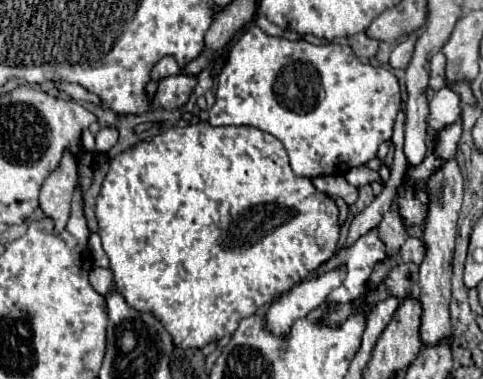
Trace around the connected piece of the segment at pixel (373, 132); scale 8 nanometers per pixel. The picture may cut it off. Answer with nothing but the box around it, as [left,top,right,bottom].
[209,23,401,179]

